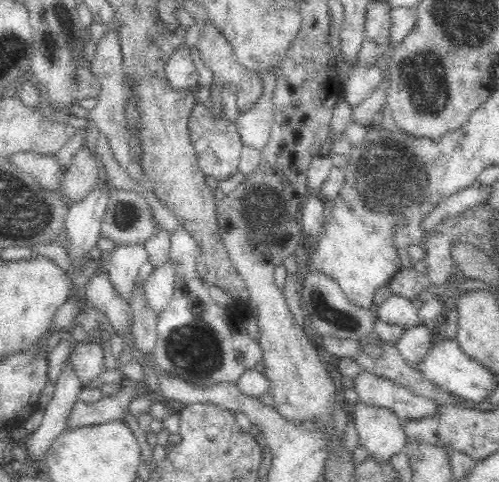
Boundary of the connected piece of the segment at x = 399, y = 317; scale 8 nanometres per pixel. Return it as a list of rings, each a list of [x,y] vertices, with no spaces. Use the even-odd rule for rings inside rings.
[[[396,295],[389,296],[384,300],[375,310],[375,317],[387,325],[408,327],[420,325],[420,319],[416,315],[416,308],[412,305],[412,300]]]

